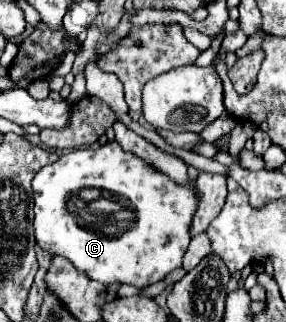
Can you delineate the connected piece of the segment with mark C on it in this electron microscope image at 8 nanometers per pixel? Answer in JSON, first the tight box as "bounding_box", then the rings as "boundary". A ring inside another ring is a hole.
{"bounding_box":[33,141,195,287],"boundary":[[[117,141],[97,149],[73,149],[61,155],[59,161],[43,167],[33,177],[33,203],[37,245],[51,255],[67,257],[79,271],[105,285],[129,283],[147,287],[161,281],[181,265],[181,257],[191,241],[189,225],[195,213],[193,187],[181,187],[161,171],[149,169],[139,157],[125,153]]]}

